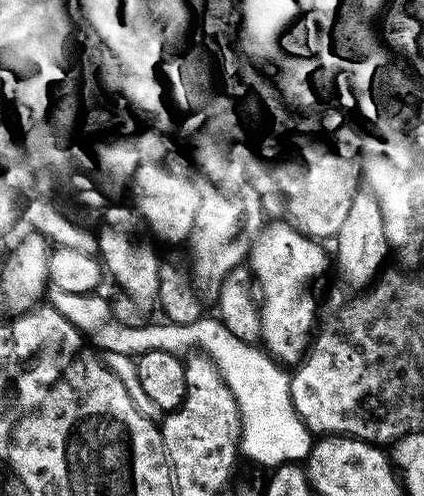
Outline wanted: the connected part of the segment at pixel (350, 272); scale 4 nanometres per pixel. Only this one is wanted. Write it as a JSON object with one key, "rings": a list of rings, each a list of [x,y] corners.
{"rings":[[[360,188],[352,200],[352,208],[348,208],[348,217],[340,224],[340,232],[333,239],[332,258],[338,261],[338,274],[354,292],[361,292],[378,281],[384,267],[386,257],[392,254],[388,238],[384,236],[384,218],[380,212],[380,204],[369,188]]]}

